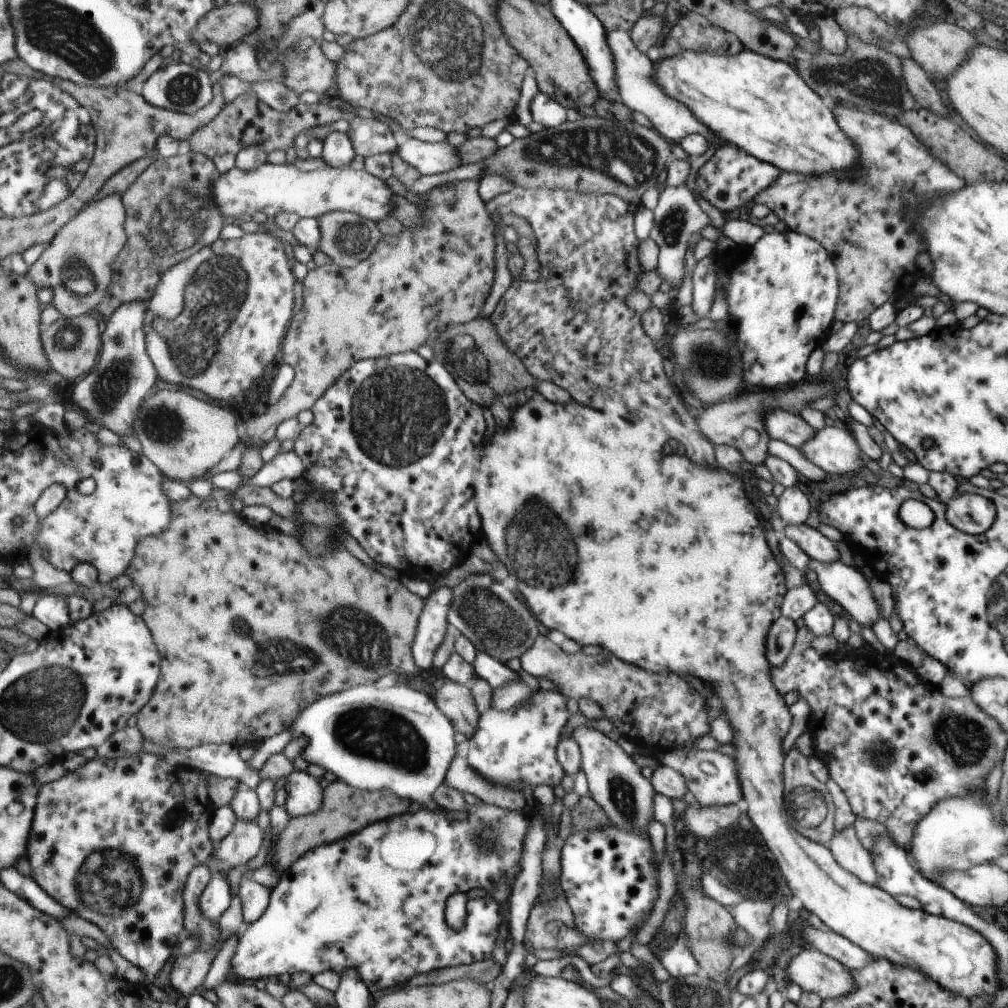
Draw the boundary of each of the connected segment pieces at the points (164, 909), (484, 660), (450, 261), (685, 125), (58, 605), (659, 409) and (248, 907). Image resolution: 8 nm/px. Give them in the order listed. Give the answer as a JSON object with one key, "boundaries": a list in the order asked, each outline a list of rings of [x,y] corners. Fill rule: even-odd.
{"boundaries":[[[[147,751],[135,756],[126,756],[118,759],[101,759],[94,758],[67,773],[60,773],[59,778],[54,781],[42,784],[40,788],[40,797],[36,806],[36,820],[33,821],[31,842],[28,844],[28,854],[32,866],[32,878],[37,881],[39,886],[43,887],[45,892],[49,893],[55,900],[58,900],[66,906],[71,912],[80,915],[81,918],[87,919],[92,923],[98,924],[101,930],[112,940],[113,946],[122,957],[141,968],[146,972],[148,980],[145,984],[153,983],[153,978],[165,964],[167,960],[175,954],[175,948],[179,945],[179,934],[183,932],[185,920],[185,901],[184,890],[188,881],[189,874],[199,865],[205,865],[209,862],[212,852],[214,851],[214,842],[210,834],[210,826],[215,816],[214,805],[207,798],[207,776],[202,771],[183,765],[171,766],[167,760],[148,753]],[[111,854],[119,854],[119,868],[127,870],[129,868],[129,878],[115,876],[111,864]],[[101,858],[105,858],[105,866],[101,870]]],[[[476,652],[471,666],[474,674],[487,682],[493,691],[519,679],[517,672],[509,669],[505,663],[495,661],[493,657],[485,653]]],[[[465,179],[464,181],[452,181],[445,186],[439,186],[439,188],[433,188],[430,192],[427,192],[426,199],[429,208],[422,208],[426,214],[426,224],[420,229],[407,229],[401,235],[389,236],[384,235],[383,240],[376,246],[375,252],[367,260],[361,262],[357,266],[351,268],[341,268],[335,262],[315,267],[308,271],[303,281],[303,304],[300,311],[294,315],[288,328],[282,350],[280,355],[280,361],[289,364],[294,370],[295,375],[290,386],[284,391],[284,394],[279,399],[279,402],[273,406],[263,407],[261,412],[253,413],[253,415],[244,421],[244,432],[246,433],[246,446],[253,447],[259,446],[262,448],[267,442],[271,442],[272,438],[277,437],[276,432],[279,425],[287,419],[296,417],[299,412],[303,410],[311,410],[313,405],[323,397],[325,392],[330,386],[333,386],[340,378],[340,376],[351,368],[357,361],[367,359],[378,359],[381,357],[388,357],[397,353],[408,353],[417,350],[419,346],[433,345],[451,324],[460,325],[472,320],[479,316],[483,310],[486,296],[490,292],[490,288],[493,280],[493,225],[494,222],[489,220],[489,216],[485,214],[485,207],[483,201],[480,199],[477,190],[477,181]]],[[[609,31],[606,41],[613,55],[616,91],[622,103],[631,112],[635,110],[647,116],[652,128],[670,144],[679,143],[685,135],[693,133],[702,134],[708,142],[712,139],[713,134],[708,132],[707,127],[704,127],[685,106],[669,98],[662,88],[656,85],[652,78],[652,62],[633,44],[627,31]]],[[[44,594],[39,597],[33,616],[49,630],[59,630],[72,624],[68,598],[64,595]]],[[[513,186],[506,193],[498,194],[491,200],[488,200],[488,210],[499,218],[501,214],[515,214],[521,216],[529,223],[533,236],[535,237],[535,250],[537,260],[539,263],[539,276],[535,281],[522,281],[521,279],[513,279],[509,288],[503,292],[499,298],[496,307],[489,316],[489,320],[495,327],[497,334],[503,340],[503,343],[514,355],[517,355],[521,362],[525,364],[528,373],[534,379],[551,380],[556,383],[558,387],[564,388],[571,395],[573,400],[583,405],[593,407],[595,405],[604,405],[608,400],[621,400],[629,405],[629,410],[636,411],[641,414],[641,418],[650,418],[653,422],[658,422],[665,425],[665,430],[669,430],[669,438],[677,440],[679,444],[683,444],[685,448],[685,456],[694,463],[702,467],[716,467],[715,446],[707,437],[702,435],[700,427],[695,424],[695,420],[687,414],[683,402],[679,400],[679,396],[675,396],[673,386],[669,384],[669,380],[663,374],[663,360],[657,352],[657,348],[653,346],[653,342],[645,336],[643,324],[640,322],[640,315],[636,313],[627,305],[628,296],[635,290],[635,280],[639,274],[644,273],[641,265],[637,262],[637,240],[633,234],[633,212],[629,210],[629,206],[625,204],[624,199],[617,195],[599,194],[599,193],[585,193],[578,191],[570,191],[565,189],[548,189],[545,187],[530,189],[520,186]]],[[[248,873],[241,877],[238,892],[244,908],[246,925],[255,923],[269,908],[272,890],[258,883]]]]}

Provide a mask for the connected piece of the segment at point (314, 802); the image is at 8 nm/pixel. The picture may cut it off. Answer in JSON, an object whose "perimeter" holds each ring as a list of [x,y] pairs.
{"perimeter":[[[293,771],[282,783],[287,792],[283,806],[291,817],[307,816],[317,812],[324,804],[325,789],[319,780],[305,771]]]}

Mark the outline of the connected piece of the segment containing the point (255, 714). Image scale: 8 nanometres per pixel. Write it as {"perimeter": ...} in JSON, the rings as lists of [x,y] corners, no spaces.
{"perimeter":[[[215,487],[206,499],[191,495],[187,500],[171,502],[171,525],[159,536],[145,538],[145,542],[137,546],[137,562],[132,562],[125,570],[134,585],[140,588],[140,598],[147,602],[142,616],[155,635],[162,658],[160,682],[152,700],[140,710],[137,725],[145,739],[170,749],[193,749],[201,745],[225,743],[239,748],[260,743],[275,734],[281,734],[283,730],[291,729],[301,712],[327,695],[347,690],[351,686],[372,684],[391,672],[398,675],[415,675],[420,672],[413,658],[413,640],[419,616],[425,606],[424,599],[409,592],[407,586],[399,580],[390,579],[379,570],[371,570],[342,546],[336,545],[329,553],[319,557],[310,555],[296,536],[283,534],[270,525],[251,526],[240,513],[233,510],[233,498],[233,491]]]}

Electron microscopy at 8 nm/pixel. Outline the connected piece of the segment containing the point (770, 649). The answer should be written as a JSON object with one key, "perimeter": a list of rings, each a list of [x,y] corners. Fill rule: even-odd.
{"perimeter":[[[781,615],[769,627],[765,637],[765,656],[771,667],[780,667],[791,652],[797,630],[793,622]]]}

